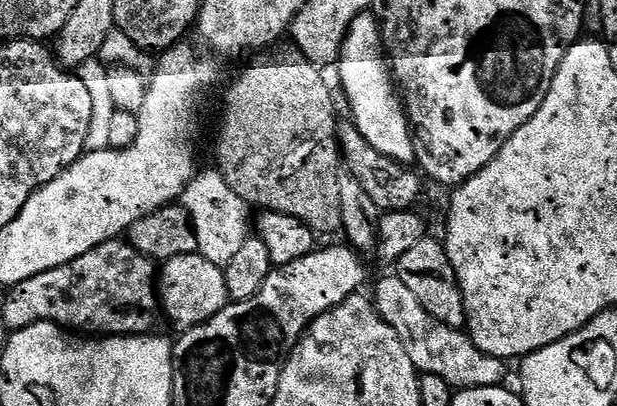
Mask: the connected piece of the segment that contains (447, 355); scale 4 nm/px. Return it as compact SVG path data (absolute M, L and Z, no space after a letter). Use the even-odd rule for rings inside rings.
M395 277L384 279L376 287L374 294L376 311L398 333L402 345L406 345L406 353L410 353L410 361L414 361L417 371L442 377L453 389L482 386L501 386L504 380L505 360L490 357L480 348L480 344L472 340L472 336L463 330L442 325L422 305L418 305L418 297L402 285Z

